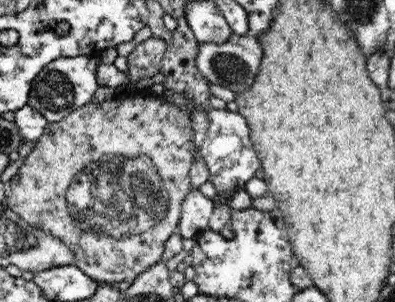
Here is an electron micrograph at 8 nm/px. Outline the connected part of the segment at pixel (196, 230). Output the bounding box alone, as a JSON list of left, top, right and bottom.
[177,189,214,240]

